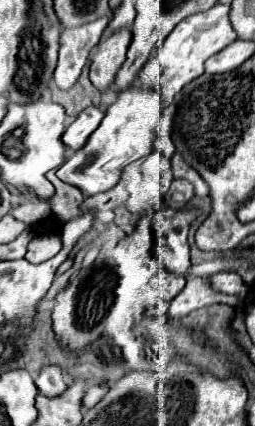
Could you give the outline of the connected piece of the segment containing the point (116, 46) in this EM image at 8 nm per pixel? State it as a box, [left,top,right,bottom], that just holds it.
[89,28,131,90]

